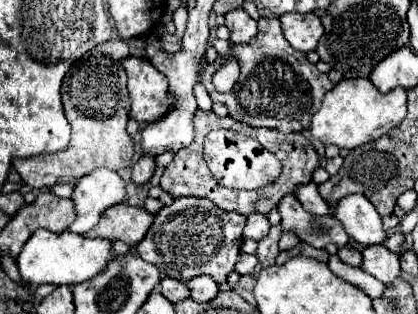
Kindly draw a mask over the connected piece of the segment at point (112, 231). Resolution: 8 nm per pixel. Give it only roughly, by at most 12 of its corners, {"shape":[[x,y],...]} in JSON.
{"shape":[[121,203],[87,235],[137,245],[153,215]]}

